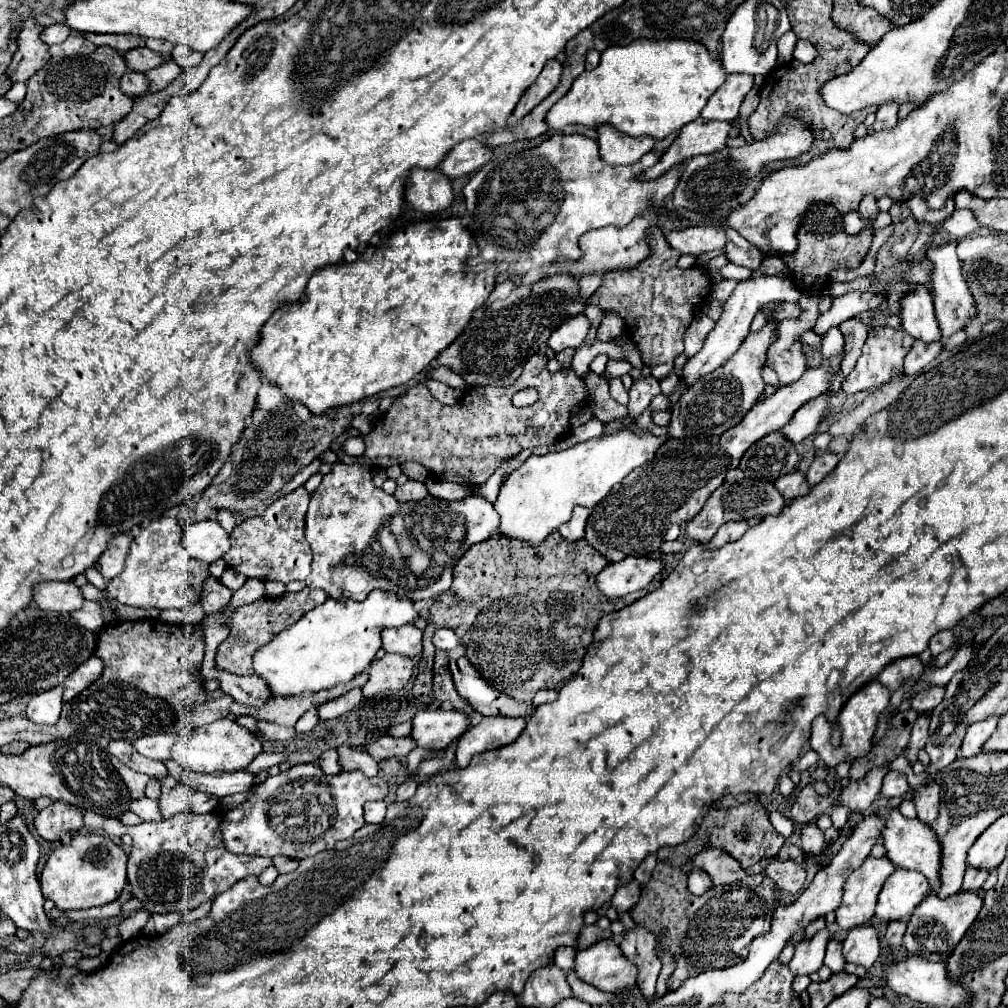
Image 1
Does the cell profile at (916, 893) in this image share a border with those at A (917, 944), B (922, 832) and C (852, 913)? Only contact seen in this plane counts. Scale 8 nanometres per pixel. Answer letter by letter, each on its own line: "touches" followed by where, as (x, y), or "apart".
A: touches (918, 904)
B: touches (919, 872)
C: touches (880, 890)

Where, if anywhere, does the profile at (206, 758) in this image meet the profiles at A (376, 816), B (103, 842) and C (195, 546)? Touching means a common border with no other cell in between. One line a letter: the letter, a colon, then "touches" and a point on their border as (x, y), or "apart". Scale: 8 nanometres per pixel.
A: apart
B: apart
C: apart

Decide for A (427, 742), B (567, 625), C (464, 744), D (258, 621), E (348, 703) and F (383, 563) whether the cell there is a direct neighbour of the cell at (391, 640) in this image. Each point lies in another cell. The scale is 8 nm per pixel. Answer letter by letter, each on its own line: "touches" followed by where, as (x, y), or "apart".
A: apart
B: touches (422, 643)
C: apart
D: apart
E: apart
F: apart

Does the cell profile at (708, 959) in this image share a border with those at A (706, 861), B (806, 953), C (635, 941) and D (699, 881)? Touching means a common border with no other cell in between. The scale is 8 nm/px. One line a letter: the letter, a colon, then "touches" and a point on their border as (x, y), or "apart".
A: touches (731, 883)
B: apart
C: touches (650, 930)
D: touches (692, 892)

